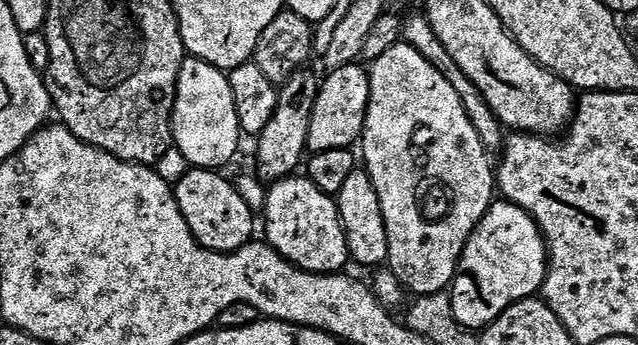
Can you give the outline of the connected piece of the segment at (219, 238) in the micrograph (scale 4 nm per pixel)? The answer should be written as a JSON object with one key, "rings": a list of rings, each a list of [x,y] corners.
{"rings":[[[190,168],[180,178],[176,186],[177,202],[185,212],[185,218],[193,234],[211,249],[218,249],[221,253],[232,253],[242,249],[244,245],[254,240],[253,228],[258,228],[259,221],[253,218],[254,206],[247,203],[240,188],[233,185],[224,177],[224,172],[216,168]]]}

